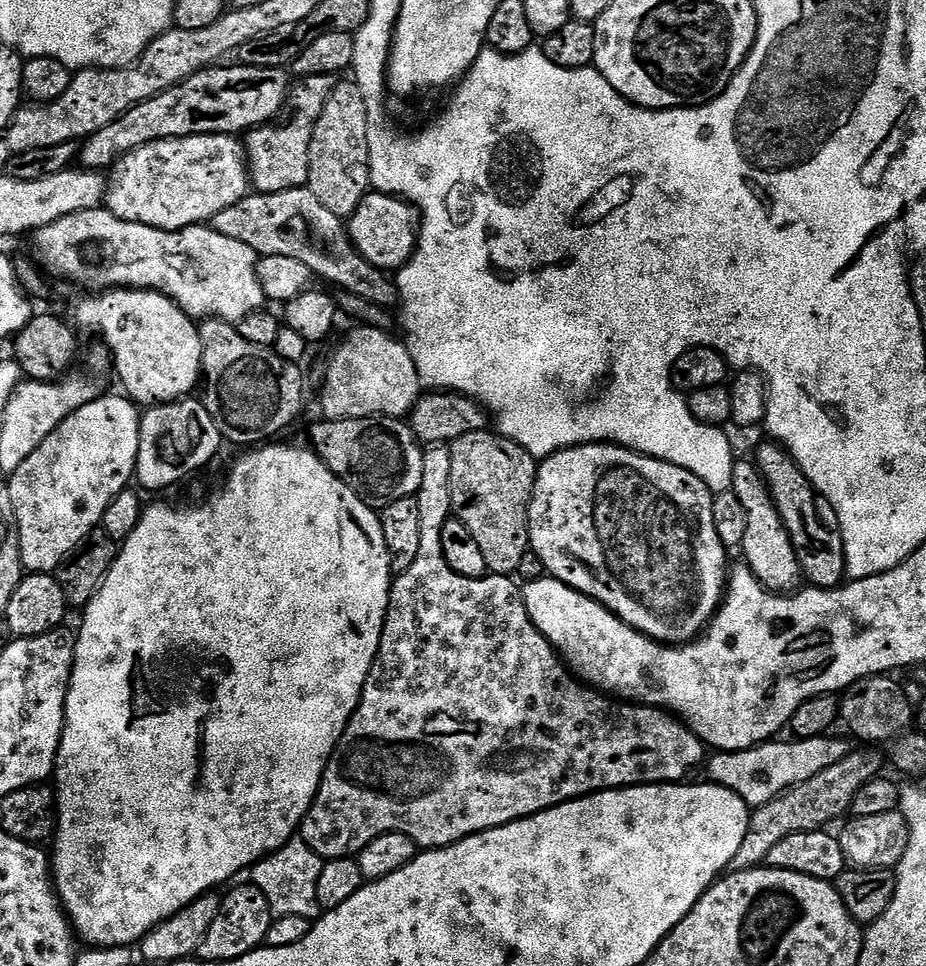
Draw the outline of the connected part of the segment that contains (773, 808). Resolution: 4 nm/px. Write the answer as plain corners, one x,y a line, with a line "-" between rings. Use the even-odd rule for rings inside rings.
860,746
860,749
849,750
845,756
832,766
826,766
822,774
814,774
814,778
806,778
806,782
798,782
792,788
775,796
761,808
755,809
748,817
746,838
742,838
742,846
738,846
738,854
734,854
730,865
731,871
741,872
747,868
763,865
768,859
770,846
780,842
782,838
798,832
814,832
829,827
831,820
847,813
854,802
854,794
866,786
874,777
881,775
880,756
875,747

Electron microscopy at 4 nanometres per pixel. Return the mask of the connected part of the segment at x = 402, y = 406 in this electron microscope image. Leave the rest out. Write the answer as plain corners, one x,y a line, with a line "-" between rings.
359,326
340,345
336,348
336,353
328,360
328,369
324,372
324,385
320,388
320,408
323,419
326,420
345,420
346,418
370,418
371,416
394,416
397,418
404,418
411,413
416,401
422,395
422,385
420,383
420,375
414,366
414,358
410,358
410,350
407,343
403,339
395,340
388,332
383,332
385,329
380,326

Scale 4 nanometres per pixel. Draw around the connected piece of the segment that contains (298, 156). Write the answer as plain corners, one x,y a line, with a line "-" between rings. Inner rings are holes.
305,76
297,79
291,85
283,112
275,120
260,124
247,133
243,146
248,178
256,192
281,192
307,185
310,138
322,114
322,106
326,106
326,98
330,98
337,83
336,76

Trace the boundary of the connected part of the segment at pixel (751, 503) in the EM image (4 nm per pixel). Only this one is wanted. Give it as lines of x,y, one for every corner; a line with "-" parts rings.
737,459
733,466
731,492
742,502
742,510
746,510
746,538
742,545
742,553
746,566
758,578
758,582
769,592
791,594
801,587
802,573
800,563
794,554
794,546
790,542
790,534
770,498
768,488
764,484
760,471
751,459

